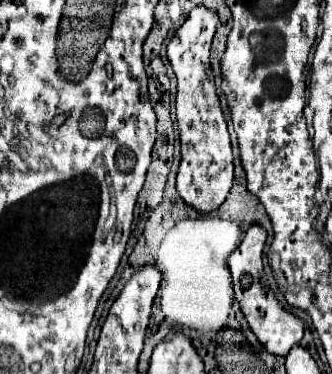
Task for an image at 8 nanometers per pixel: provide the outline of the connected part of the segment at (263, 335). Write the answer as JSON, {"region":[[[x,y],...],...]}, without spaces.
{"region":[[[251,225],[249,231],[245,233],[241,245],[237,251],[229,257],[229,271],[233,277],[233,289],[235,289],[235,299],[241,305],[241,311],[251,327],[251,331],[257,335],[261,345],[271,353],[285,357],[293,345],[297,345],[303,337],[303,321],[295,317],[293,313],[285,311],[283,305],[275,299],[273,291],[267,291],[263,285],[263,247],[265,247],[267,231],[261,225]]]}

